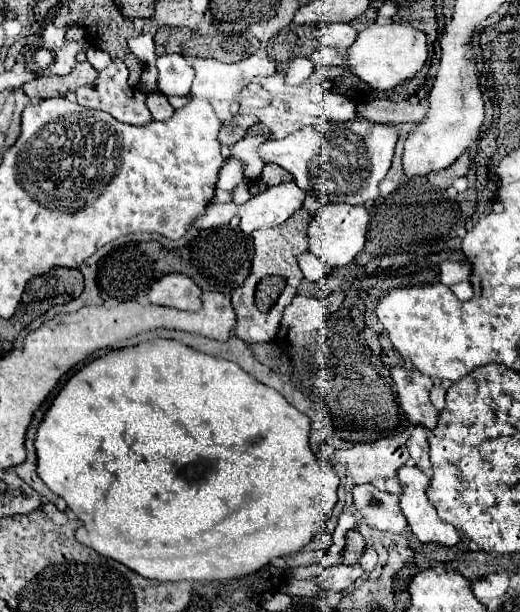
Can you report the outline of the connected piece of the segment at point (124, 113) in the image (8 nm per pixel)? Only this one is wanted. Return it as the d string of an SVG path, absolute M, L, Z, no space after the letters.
M112 61L110 67L106 67L104 71L98 73L98 79L92 85L84 85L84 87L76 89L76 97L82 107L106 111L114 119L128 123L128 125L146 125L152 121L150 111L146 109L146 93L140 87L136 89L136 87L128 85L128 69L126 69L124 61Z

